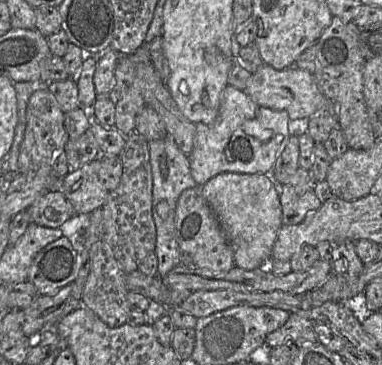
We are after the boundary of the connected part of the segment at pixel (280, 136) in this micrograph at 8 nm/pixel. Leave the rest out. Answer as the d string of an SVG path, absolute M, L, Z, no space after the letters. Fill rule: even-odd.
M227 84L214 122L196 123L194 146L188 158L198 186L222 172L262 173L272 178L276 159L290 138L289 120L287 111L260 106L246 92Z

